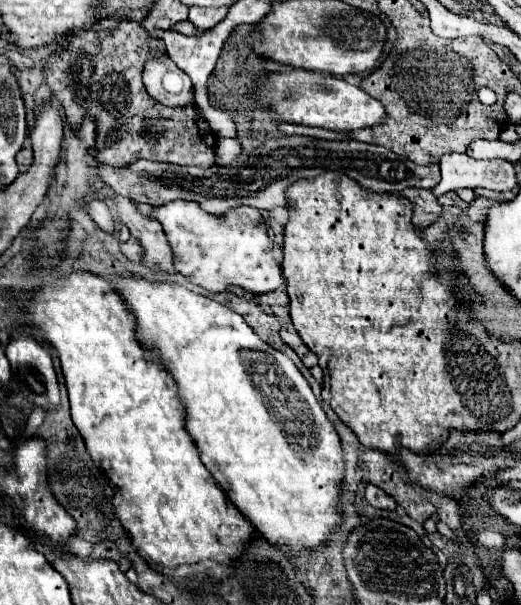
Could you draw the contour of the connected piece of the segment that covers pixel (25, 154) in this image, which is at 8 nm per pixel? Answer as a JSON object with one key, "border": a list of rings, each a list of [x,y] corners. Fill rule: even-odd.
{"border":[[[24,146],[24,148],[18,152],[16,162],[18,162],[20,172],[26,172],[26,170],[32,166],[32,148],[30,148],[30,146]]]}

